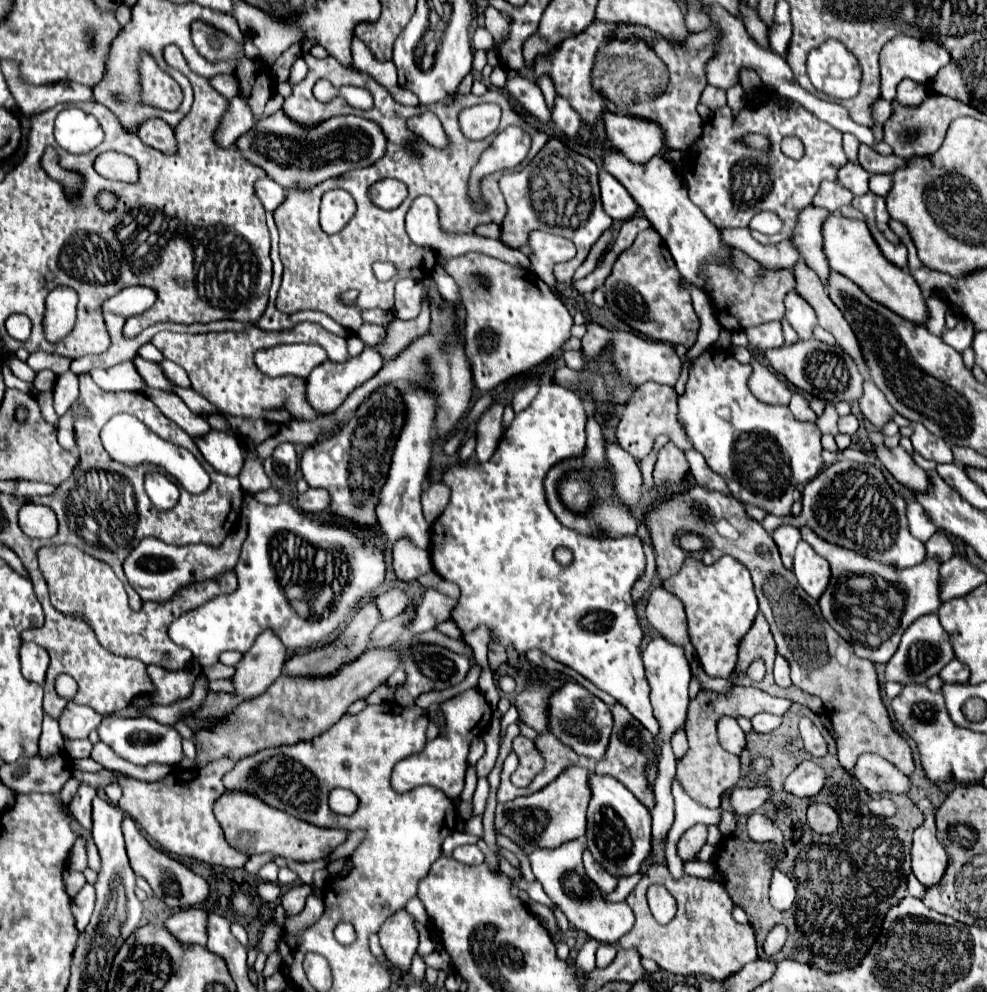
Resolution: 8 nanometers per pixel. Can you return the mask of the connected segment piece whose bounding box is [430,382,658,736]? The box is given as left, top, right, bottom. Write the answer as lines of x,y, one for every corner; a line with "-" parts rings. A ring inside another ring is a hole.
542,382
540,392
530,406
516,414
514,422
504,432
494,456
480,464
454,464
450,466
442,482
450,486
452,498
442,516
432,524
432,564
444,578
460,586
460,600
452,612
452,620
466,634
478,624
486,624
502,646
512,644
518,652
538,648
550,654
554,660
574,668
588,678
596,688
614,696
628,712
640,720
654,736
658,734
656,718
648,700
650,684
646,680
642,664
642,640
644,632
638,624
636,604
632,588
646,570
646,556
638,536
624,538
590,538
562,526
546,504
542,478
556,462
580,454
586,444
584,424
586,412
582,400
554,384
-
566,546
574,554
570,566
560,566
554,560
554,550

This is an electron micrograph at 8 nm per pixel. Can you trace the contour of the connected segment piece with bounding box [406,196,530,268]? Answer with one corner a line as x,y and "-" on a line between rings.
418,196
412,202
412,206
406,214
406,232
408,232
408,236
412,238
414,244
434,248
444,260
450,260
450,258
460,256
464,252
482,252
482,254
494,256
498,260
504,260
506,264
512,264
514,268
530,268
528,256
524,256
520,250
508,248
506,244
502,244
502,240
492,240
492,238
484,238
484,236
478,236
478,234
448,234
448,232
444,232
440,228
440,220
438,220
438,208
436,208
434,200
428,198
428,196

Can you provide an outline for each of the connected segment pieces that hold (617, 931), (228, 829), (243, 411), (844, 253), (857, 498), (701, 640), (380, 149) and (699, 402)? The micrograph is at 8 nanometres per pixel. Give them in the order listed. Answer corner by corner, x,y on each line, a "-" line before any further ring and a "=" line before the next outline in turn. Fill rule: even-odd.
570,840
560,848
550,848
550,850
538,848
528,858
536,880
544,886
544,892
550,896
550,900
562,908
562,912
568,916
572,926
584,930
588,936
604,944
618,944
618,940
634,926
634,912
626,902
612,902
610,916
604,916
604,906
608,906
608,902
604,902
602,892
586,876
582,866
582,852
584,852
582,842
=
226,790
220,796
220,800
216,800
214,804
214,816
224,830
226,842
234,850
244,852
246,856
262,854
260,850
276,850
272,854
282,856
286,860
294,860
288,856
296,856
296,858
302,858
302,862
312,862
312,860
326,858
338,844
346,840
344,830
328,830
328,828
312,826
268,804
262,804
262,800
256,800
256,796
248,796
248,792
236,794
236,792
=
313,322
297,324
284,332
264,332
252,326
242,332
210,332
205,334
183,334
162,331
156,334
151,343
164,358
179,364
188,372
192,388
218,406
224,412
234,416
258,416
276,424
286,424
290,420
314,420
314,412
306,402
306,382
296,376
264,376
256,364
254,354
262,348
272,348
278,344
320,344
328,352
328,358
335,362
348,359
346,339
-
334,352
334,354
332,354
=
832,214
822,228
824,234
824,254
830,262
830,268
850,278
862,292
866,292
874,302
884,304
888,310
896,312
904,320
924,326
928,318
928,308
924,308
924,296
914,276
902,268
896,268
890,260
884,258
872,234
868,232
866,222
844,218
840,214
=
838,460
832,466
824,468
814,480
810,480
802,490
802,514
790,518
790,524
800,528
802,524
810,526
820,538
838,544
842,548
854,550
870,560
892,564
896,568
910,568
920,564
926,558
926,548
916,540
908,530
908,518
906,518
906,500
890,488
880,468
874,468
872,464
860,464
852,460
=
722,556
710,566
702,564
698,558
688,558
676,576
664,580
664,588
678,596
686,608
688,636
704,672
710,678
730,680
736,668
740,640
758,614
758,600
748,568
732,556
=
284,112
258,120
256,128
238,138
238,148
252,164
266,170
266,174
286,190
314,188
316,184
344,174
354,168
374,164
386,152
384,132
370,120
352,116
352,122
320,122
316,128
300,128
288,120
=
718,346
706,348
688,370
686,392
678,398
680,420
694,442
694,448
706,458
708,466
718,472
728,484
732,496
742,504
754,504
768,514
790,516
792,514
792,492
794,484
814,478
824,466
820,430
814,422
802,422
794,418
788,406
770,406
754,398
748,388
750,364
740,364
728,350

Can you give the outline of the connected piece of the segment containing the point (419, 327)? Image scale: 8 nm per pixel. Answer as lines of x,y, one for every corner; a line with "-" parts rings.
424,300
422,312
416,320
408,320
408,322
392,320
392,322
388,322
386,338
380,344
376,344
374,348
380,352
382,358
390,360
390,358
398,356
398,352
404,350
410,342
424,336
424,332
428,332
428,326
430,326
430,310
428,310
428,304

